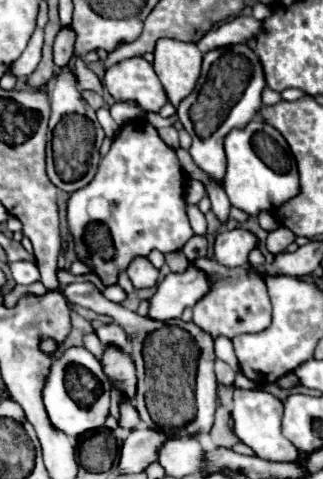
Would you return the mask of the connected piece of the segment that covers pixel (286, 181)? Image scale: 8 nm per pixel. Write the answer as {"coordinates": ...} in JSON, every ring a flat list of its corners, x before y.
{"coordinates":[[252,121,246,125,246,129,234,129,226,141,226,157,228,157,228,171,224,175,224,189,228,193,228,199,234,207,242,209,250,217,258,217,262,211,276,211,280,209,288,199,296,197,300,193,300,177,298,171,292,169,288,173,274,173,270,167,266,167,260,157,252,149,252,137,262,129,262,123]]}

